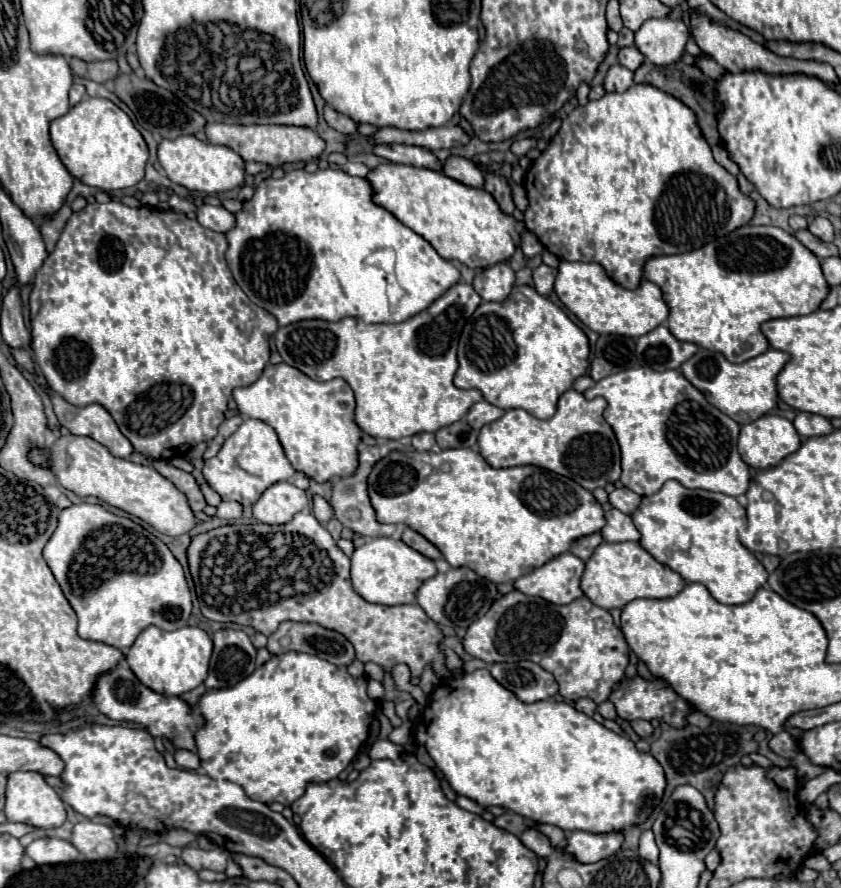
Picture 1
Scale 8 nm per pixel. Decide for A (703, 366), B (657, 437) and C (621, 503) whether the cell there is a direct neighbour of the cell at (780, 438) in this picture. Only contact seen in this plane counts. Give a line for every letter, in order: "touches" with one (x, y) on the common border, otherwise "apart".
A: touches (756, 418)
B: touches (738, 450)
C: apart

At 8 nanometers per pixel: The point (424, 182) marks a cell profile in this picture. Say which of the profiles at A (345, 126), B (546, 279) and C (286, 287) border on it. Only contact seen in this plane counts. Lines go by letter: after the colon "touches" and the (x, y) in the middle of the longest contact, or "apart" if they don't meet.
A: apart
B: apart
C: touches (407, 225)

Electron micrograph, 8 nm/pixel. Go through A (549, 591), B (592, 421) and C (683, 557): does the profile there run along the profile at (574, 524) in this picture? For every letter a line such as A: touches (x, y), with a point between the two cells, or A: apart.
A: touches (540, 565)
B: touches (533, 465)
C: apart

